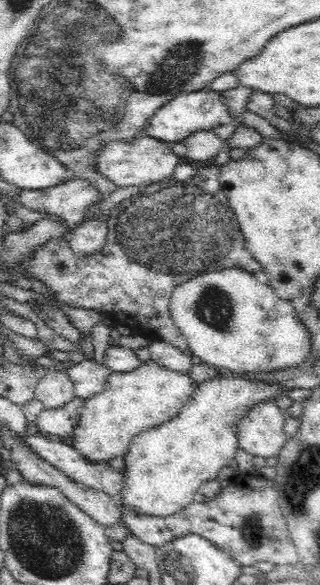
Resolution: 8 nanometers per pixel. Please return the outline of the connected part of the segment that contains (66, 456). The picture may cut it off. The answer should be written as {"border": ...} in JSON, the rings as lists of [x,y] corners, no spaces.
{"border":[[[40,433],[22,436],[31,452],[39,455],[43,462],[58,469],[63,475],[82,483],[91,489],[99,490],[117,498],[126,479],[126,472],[116,472],[107,462],[93,463],[83,458],[83,454],[72,446],[46,439]]]}

